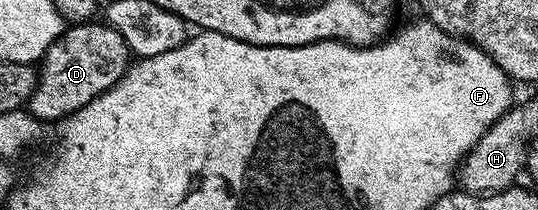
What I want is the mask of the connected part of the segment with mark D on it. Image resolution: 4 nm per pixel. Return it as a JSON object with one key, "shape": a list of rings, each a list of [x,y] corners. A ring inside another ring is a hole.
{"shape":[[[75,23],[64,28],[63,34],[43,52],[35,90],[26,103],[36,121],[58,122],[88,105],[94,97],[100,97],[106,89],[112,89],[127,74],[133,54],[125,39],[117,35],[113,26],[95,24]]]}

